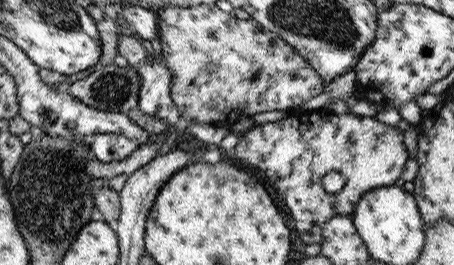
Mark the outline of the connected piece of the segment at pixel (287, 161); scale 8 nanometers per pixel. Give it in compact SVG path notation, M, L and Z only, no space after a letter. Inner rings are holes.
M326 110L308 111L306 115L287 115L272 123L255 124L247 132L238 134L238 143L229 157L236 157L264 171L266 177L276 187L276 193L282 197L282 203L288 209L292 225L304 244L320 244L322 224L335 215L350 215L354 204L369 189L392 186L400 177L402 167L408 159L403 145L402 133L395 126L380 123L375 116L356 116L333 114ZM338 171L344 177L344 185L334 193L326 192L320 181L326 173Z

